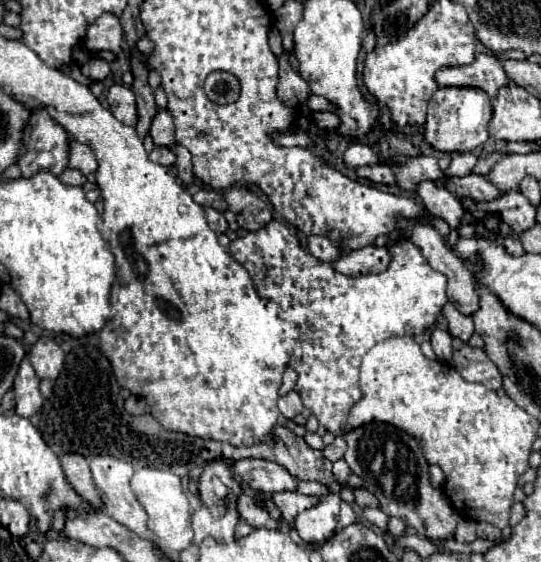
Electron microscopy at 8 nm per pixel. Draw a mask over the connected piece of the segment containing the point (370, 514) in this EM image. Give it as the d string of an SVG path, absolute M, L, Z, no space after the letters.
M363 508L363 514L365 514L365 518L367 518L371 524L375 524L375 526L381 528L381 530L387 530L389 516L387 516L381 508Z

